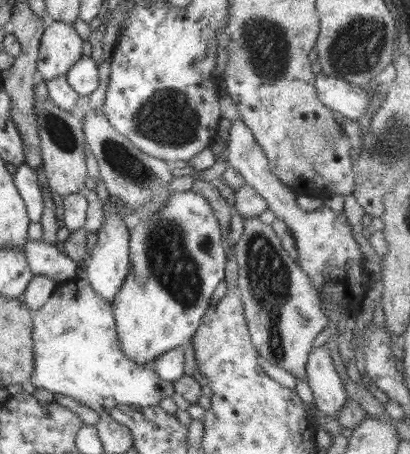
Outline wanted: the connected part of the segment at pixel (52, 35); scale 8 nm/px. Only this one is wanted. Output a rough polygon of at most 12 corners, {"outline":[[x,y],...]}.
{"outline":[[48,20],[40,40],[38,76],[68,74],[84,56],[72,25]]}

